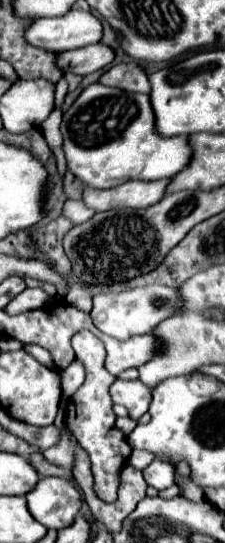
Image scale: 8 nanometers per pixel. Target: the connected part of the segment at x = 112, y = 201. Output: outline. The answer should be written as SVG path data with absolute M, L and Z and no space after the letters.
M169 179L159 181L129 181L123 183L123 187L113 187L107 191L99 189L85 189L81 195L81 201L85 207L93 211L107 211L107 209L123 209L123 207L149 207L151 203L161 201L163 191L167 187Z

